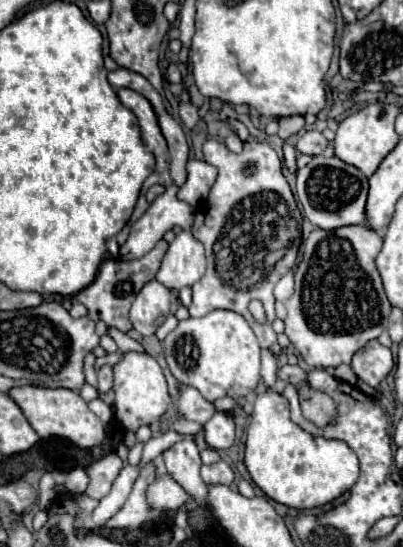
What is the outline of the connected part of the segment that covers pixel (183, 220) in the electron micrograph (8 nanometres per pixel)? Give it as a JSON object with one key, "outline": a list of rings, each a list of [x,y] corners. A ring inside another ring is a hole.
{"outline":[[[170,185],[162,195],[158,195],[146,213],[132,225],[128,241],[120,247],[118,259],[130,261],[146,255],[168,229],[180,225],[184,231],[190,231],[194,219],[194,207],[176,197],[178,187]]]}

